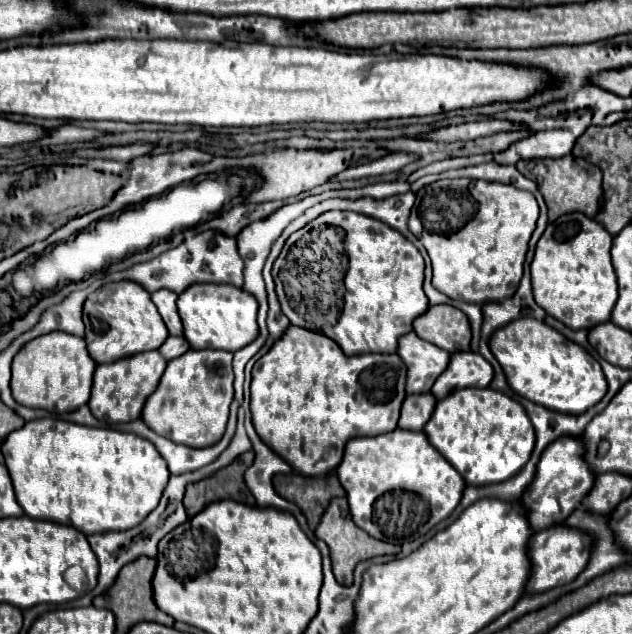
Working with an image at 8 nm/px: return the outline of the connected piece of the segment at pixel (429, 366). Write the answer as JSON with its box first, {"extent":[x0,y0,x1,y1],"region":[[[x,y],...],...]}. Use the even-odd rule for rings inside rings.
{"extent":[396,332,450,394],"region":[[[408,332],[400,338],[396,354],[408,366],[406,394],[424,394],[430,392],[434,380],[446,370],[450,354],[422,338],[416,332]]]}

